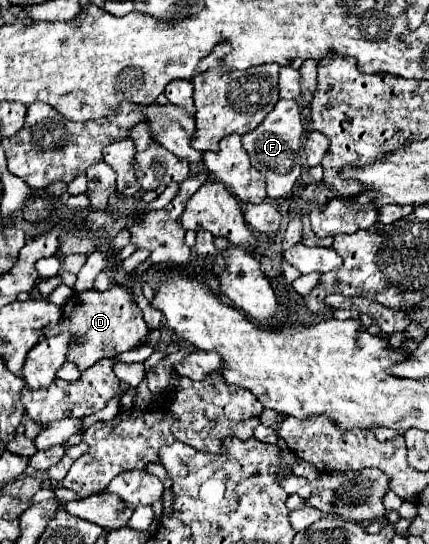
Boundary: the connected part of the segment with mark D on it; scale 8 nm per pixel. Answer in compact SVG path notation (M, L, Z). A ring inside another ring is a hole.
M110 287L104 293L98 291L82 291L74 293L62 307L62 317L58 321L58 327L44 327L44 335L54 335L56 331L70 331L76 345L68 351L68 361L72 361L80 371L86 371L90 365L98 363L106 357L116 357L124 351L130 351L138 345L142 345L148 337L148 325L144 319L138 319L142 311L134 301L134 295L122 287Z

